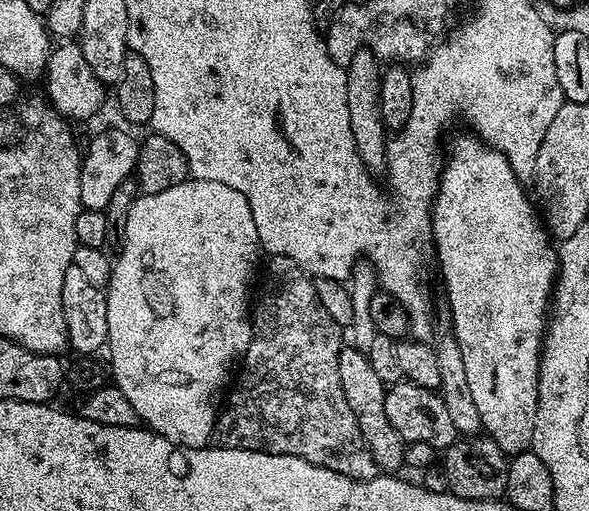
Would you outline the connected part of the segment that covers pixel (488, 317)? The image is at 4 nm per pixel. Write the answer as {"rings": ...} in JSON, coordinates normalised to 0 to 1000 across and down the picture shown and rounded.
{"rings":[[[796,266],[798,270],[778,270],[771,278],[771,288],[764,294],[764,311],[756,311],[754,323],[747,333],[747,346],[744,352],[744,386],[737,391],[737,409],[733,413],[733,489],[744,495],[744,521],[750,526],[750,552],[757,558],[757,591],[764,597],[764,630],[767,640],[767,652],[771,663],[778,667],[778,679],[781,681],[781,697],[788,697],[788,728],[795,728],[795,753],[801,765],[801,777],[808,789],[808,798],[815,806],[815,822],[818,824],[818,838],[823,855],[832,857],[842,871],[852,881],[852,886],[861,892],[871,892],[885,886],[886,883],[898,883],[902,879],[900,863],[903,861],[903,845],[907,843],[907,820],[913,806],[913,714],[920,703],[920,663],[930,644],[930,609],[937,589],[937,577],[941,573],[941,556],[947,542],[947,493],[942,476],[937,472],[919,425],[915,413],[910,409],[908,397],[903,393],[902,382],[891,380],[886,374],[888,358],[876,344],[876,337],[862,321],[862,313],[846,294],[837,294],[835,288],[827,286],[817,270],[810,266]]]}

